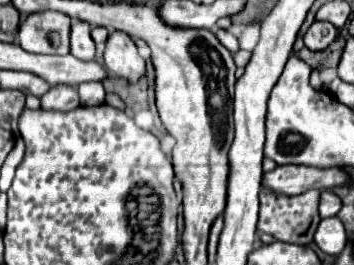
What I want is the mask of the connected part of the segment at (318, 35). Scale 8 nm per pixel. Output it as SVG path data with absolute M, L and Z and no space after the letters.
M316 20L316 22L308 28L308 32L304 34L304 44L306 44L306 48L318 52L318 50L328 48L328 46L334 42L334 38L336 38L334 26L332 26L330 22L318 22L318 20Z

